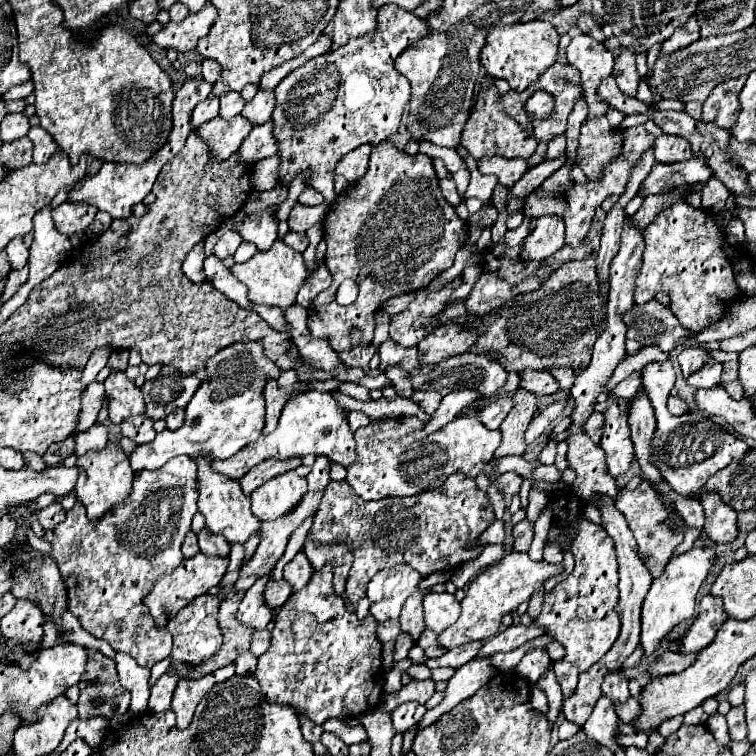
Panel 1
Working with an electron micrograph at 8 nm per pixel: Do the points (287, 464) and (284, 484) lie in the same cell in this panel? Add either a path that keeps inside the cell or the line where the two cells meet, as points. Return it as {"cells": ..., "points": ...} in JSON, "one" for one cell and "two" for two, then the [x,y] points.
{"cells":"two","points":[[250,496],[263,483],[277,478],[279,475],[287,473],[287,471],[295,470]]}

